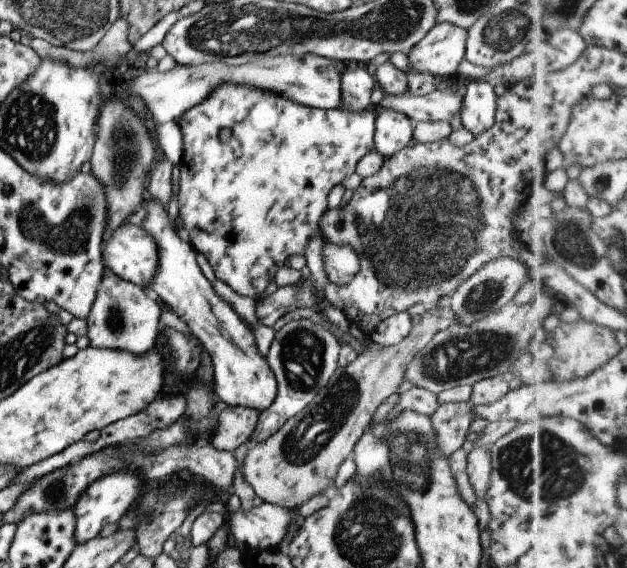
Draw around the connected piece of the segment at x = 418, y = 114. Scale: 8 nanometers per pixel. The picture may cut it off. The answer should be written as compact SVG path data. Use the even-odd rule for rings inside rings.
M453 86L453 90L435 89L431 94L417 96L409 91L399 96L384 95L375 110L391 109L408 116L413 124L421 121L451 122L464 105L463 88Z

